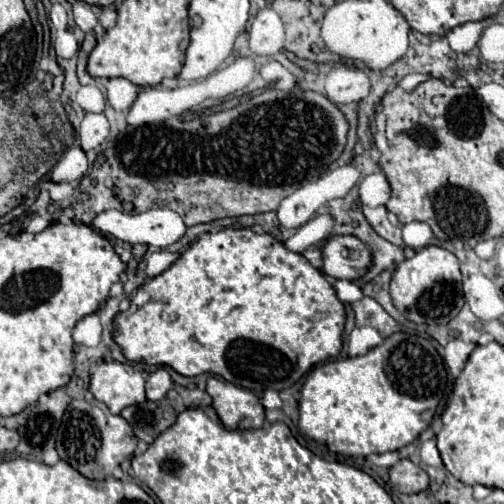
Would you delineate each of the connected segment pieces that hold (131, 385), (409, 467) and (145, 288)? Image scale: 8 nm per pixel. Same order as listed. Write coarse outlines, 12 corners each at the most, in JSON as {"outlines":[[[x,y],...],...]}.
{"outlines":[[[100,362],[88,390],[112,414],[146,402],[144,374]],[[406,458],[390,468],[402,494],[428,488],[428,474]],[[206,232],[114,318],[132,362],[284,390],[344,304],[270,234]]]}

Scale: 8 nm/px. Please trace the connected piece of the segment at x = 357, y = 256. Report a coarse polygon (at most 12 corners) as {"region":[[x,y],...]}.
{"region":[[356,236],[322,246],[322,272],[356,280],[368,270],[368,248]]}

